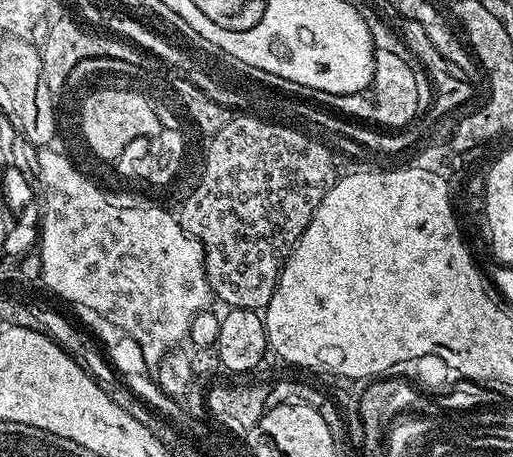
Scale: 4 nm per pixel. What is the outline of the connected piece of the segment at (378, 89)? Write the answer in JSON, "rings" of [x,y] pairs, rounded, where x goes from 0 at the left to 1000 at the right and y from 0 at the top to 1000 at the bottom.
{"rings":[[[735,105],[725,179],[704,204],[637,204],[620,199],[612,190],[591,193],[598,210],[612,210],[626,225],[649,232],[657,249],[673,258],[692,260],[702,269],[723,269],[733,278],[754,278],[764,287],[780,287],[819,239],[819,177],[811,171],[809,155],[803,153],[805,136],[793,123],[788,125],[778,125],[764,107]]]}

